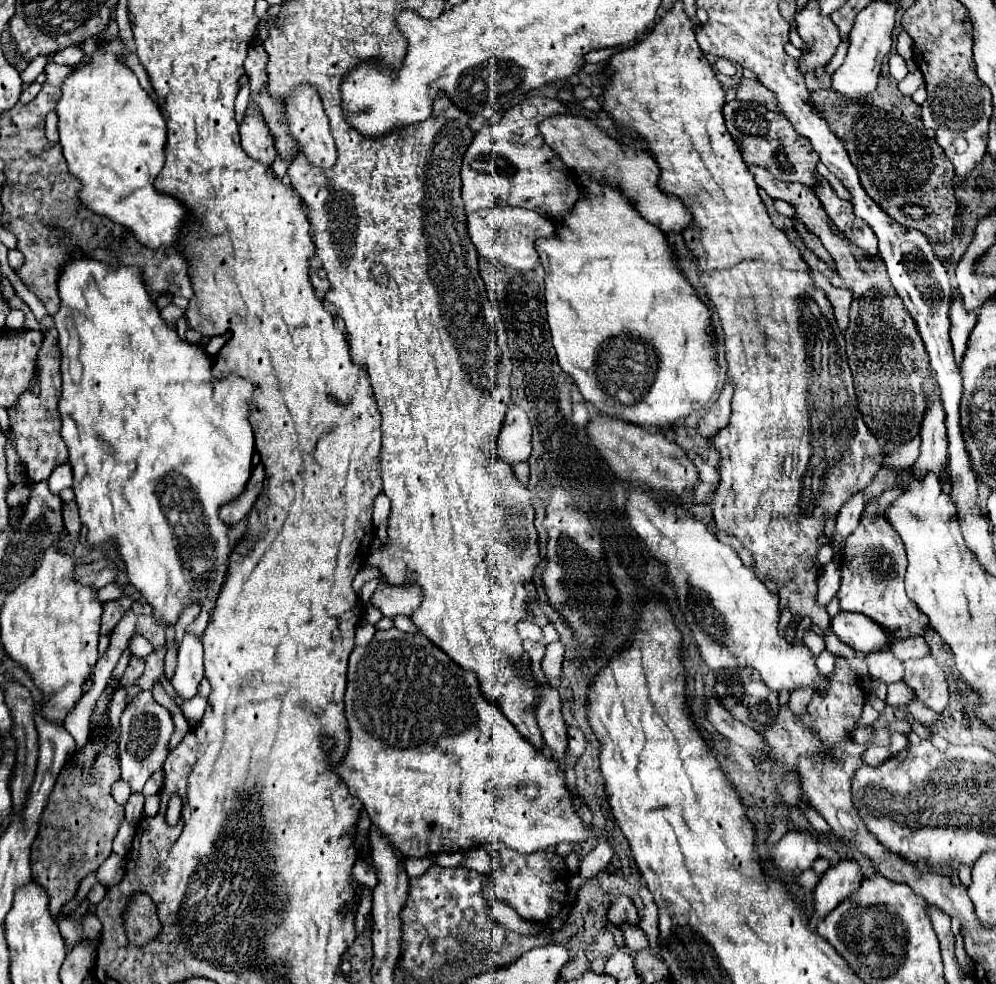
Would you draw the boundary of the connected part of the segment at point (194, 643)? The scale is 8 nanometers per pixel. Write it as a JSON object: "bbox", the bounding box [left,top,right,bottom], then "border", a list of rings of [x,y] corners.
{"bbox":[172,633,202,699],"border":[[[186,633],[178,647],[178,667],[172,677],[172,685],[182,699],[190,699],[196,695],[202,677],[202,639],[198,635]]]}

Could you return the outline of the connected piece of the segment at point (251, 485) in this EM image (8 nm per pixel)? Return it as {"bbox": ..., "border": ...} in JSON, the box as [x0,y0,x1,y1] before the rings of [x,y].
{"bbox":[220,465,264,527],"border":[[[258,465],[258,467],[254,467],[254,471],[252,471],[252,475],[250,475],[250,479],[248,479],[248,485],[246,485],[246,489],[242,491],[242,495],[236,497],[236,499],[230,501],[230,503],[224,503],[224,505],[220,507],[220,521],[228,523],[230,527],[236,527],[238,521],[242,521],[244,515],[246,515],[246,513],[250,511],[250,507],[254,505],[258,493],[262,491],[262,481],[264,481],[264,467]]]}

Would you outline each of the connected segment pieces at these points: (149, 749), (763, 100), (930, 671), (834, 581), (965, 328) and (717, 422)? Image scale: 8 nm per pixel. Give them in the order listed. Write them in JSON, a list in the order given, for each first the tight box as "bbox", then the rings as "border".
[{"bbox":[120,693,174,791],"border":[[[142,693],[124,709],[122,719],[120,719],[120,771],[122,771],[122,779],[130,783],[132,791],[142,791],[144,783],[148,781],[148,777],[156,771],[162,769],[164,759],[168,755],[168,739],[174,731],[172,725],[172,717],[170,711],[166,707],[160,707],[158,703],[154,705],[142,705]]]},{"bbox":[736,77,772,109],"border":[[[742,77],[736,85],[736,97],[744,99],[744,101],[756,101],[756,103],[764,105],[766,109],[772,109],[772,93],[754,79]]]},{"bbox":[904,655,950,713],"border":[[[926,655],[914,661],[908,659],[904,663],[904,669],[906,669],[904,681],[916,691],[918,699],[936,713],[942,713],[950,703],[950,689],[948,689],[946,673],[938,669],[934,657]]]},{"bbox":[816,563,840,605],"border":[[[828,563],[822,571],[822,575],[818,577],[818,593],[816,593],[816,603],[818,605],[828,605],[834,595],[836,589],[840,585],[840,565],[838,563]]]},{"bbox":[950,295,976,359],"border":[[[960,295],[952,301],[950,307],[950,321],[952,321],[952,329],[950,329],[950,337],[952,337],[952,345],[954,345],[954,357],[962,359],[964,351],[966,351],[966,341],[970,331],[976,325],[976,313],[968,313],[962,307]]]},{"bbox":[698,385,732,437],"border":[[[724,385],[720,397],[716,399],[716,403],[710,407],[710,411],[700,419],[698,423],[698,431],[704,437],[714,437],[716,431],[720,431],[720,427],[728,425],[728,417],[730,417],[730,399],[732,399],[732,385]]]}]

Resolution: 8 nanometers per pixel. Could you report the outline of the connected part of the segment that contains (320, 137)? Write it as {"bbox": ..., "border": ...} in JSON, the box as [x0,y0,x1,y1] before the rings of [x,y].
{"bbox":[286,85,336,167],"border":[[[302,85],[286,103],[286,119],[288,119],[288,131],[300,145],[300,149],[306,153],[308,161],[312,161],[318,167],[332,167],[336,163],[336,147],[334,139],[328,129],[328,117],[322,109],[322,101],[318,93],[312,87]]]}

